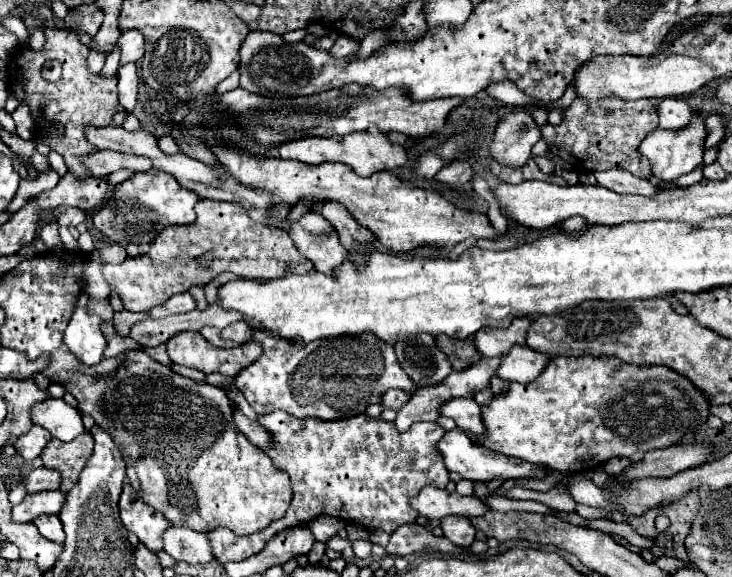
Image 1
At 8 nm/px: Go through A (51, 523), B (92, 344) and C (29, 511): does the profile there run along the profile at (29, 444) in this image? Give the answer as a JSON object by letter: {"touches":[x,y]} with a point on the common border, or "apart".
{"A":"apart","B":"apart","C":"apart"}

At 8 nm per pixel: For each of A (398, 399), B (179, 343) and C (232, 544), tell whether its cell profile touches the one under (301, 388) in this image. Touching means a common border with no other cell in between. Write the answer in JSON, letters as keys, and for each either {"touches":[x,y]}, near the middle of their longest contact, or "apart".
{"A":{"touches":[393,389]},"B":{"touches":[256,360]},"C":{"touches":[310,416]}}

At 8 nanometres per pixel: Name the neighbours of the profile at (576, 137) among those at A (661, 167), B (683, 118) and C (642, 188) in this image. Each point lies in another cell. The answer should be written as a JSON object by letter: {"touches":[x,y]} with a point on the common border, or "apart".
{"A":{"touches":[643,153]},"B":{"touches":[658,116]},"C":{"touches":[624,169]}}

